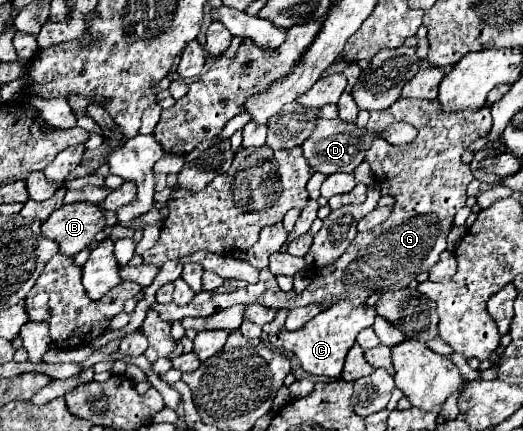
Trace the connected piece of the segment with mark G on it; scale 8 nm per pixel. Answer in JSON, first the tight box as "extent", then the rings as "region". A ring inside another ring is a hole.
{"extent":[152,98,490,322],"region":[[[400,98],[390,108],[382,112],[370,112],[370,120],[366,130],[374,134],[372,146],[366,152],[364,162],[370,164],[374,178],[382,188],[382,194],[390,194],[396,198],[392,214],[378,228],[370,232],[358,232],[350,242],[346,252],[332,264],[322,268],[312,268],[312,280],[304,292],[282,292],[276,284],[276,278],[268,268],[260,270],[260,280],[256,284],[248,284],[230,294],[212,294],[198,292],[194,300],[182,308],[174,302],[170,304],[154,304],[152,308],[162,314],[162,320],[176,322],[186,316],[210,316],[234,304],[260,304],[266,308],[298,308],[308,304],[320,304],[322,308],[330,308],[342,298],[348,298],[352,306],[360,306],[368,296],[388,290],[406,288],[418,274],[428,272],[446,250],[446,234],[452,228],[452,220],[456,210],[466,204],[466,186],[474,178],[470,166],[460,162],[460,156],[480,136],[486,136],[490,130],[490,108],[480,108],[480,112],[454,112],[446,116],[436,100],[416,100],[416,98]],[[396,122],[408,122],[418,130],[414,142],[404,146],[394,146],[384,140],[380,134]]]}

